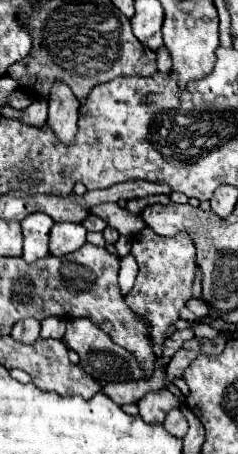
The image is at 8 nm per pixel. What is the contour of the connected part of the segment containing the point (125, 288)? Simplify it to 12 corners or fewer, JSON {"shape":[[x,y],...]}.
{"shape":[[131,254],[121,258],[118,276],[121,296],[133,288],[137,262]]}

